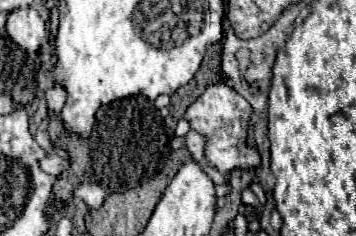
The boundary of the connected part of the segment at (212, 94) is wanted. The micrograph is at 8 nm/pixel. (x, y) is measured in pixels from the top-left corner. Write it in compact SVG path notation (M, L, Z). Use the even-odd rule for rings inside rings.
M221 84L207 86L207 90L187 108L183 116L191 130L205 136L205 158L213 168L217 168L223 176L231 174L233 170L255 170L261 164L259 152L247 144L247 128L251 118L249 102L239 96L233 88Z

